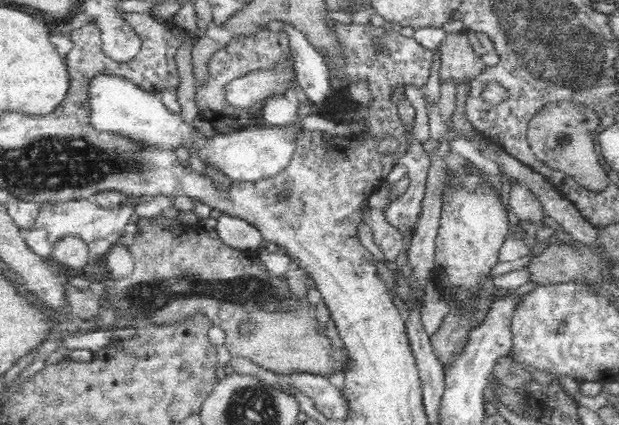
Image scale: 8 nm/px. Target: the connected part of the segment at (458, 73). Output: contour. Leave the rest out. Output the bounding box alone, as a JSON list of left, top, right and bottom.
[440,31,484,89]

